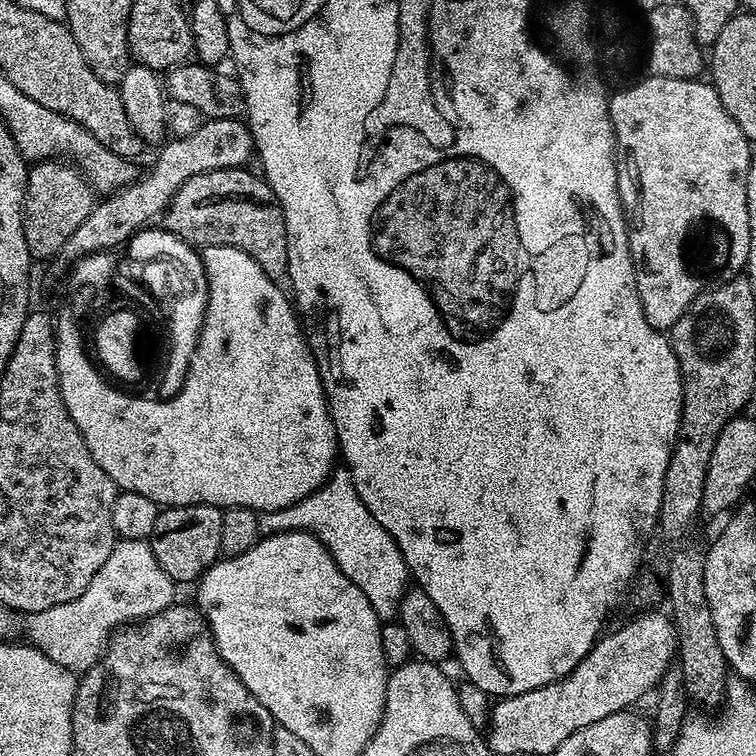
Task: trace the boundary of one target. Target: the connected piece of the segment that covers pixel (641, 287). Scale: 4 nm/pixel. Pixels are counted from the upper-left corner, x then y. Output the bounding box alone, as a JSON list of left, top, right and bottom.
[608,75,754,333]

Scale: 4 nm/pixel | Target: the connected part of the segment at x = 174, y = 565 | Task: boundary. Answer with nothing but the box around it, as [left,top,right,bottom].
[150,504,222,585]

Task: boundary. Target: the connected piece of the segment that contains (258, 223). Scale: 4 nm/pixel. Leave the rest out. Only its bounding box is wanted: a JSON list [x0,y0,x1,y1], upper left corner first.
[196,198,288,281]

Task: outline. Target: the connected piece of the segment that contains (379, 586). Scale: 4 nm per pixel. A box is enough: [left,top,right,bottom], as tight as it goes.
[258,467,410,622]

